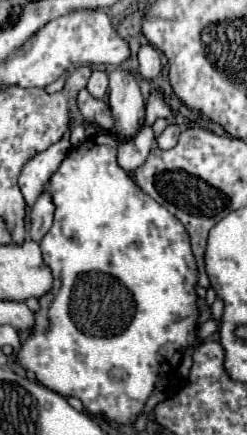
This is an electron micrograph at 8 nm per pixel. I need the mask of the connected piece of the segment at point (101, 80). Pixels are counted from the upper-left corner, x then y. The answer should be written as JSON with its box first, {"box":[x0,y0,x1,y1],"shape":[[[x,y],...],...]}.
{"box":[87,71,107,99],"shape":[[[93,71],[89,83],[87,83],[87,91],[97,97],[97,99],[103,99],[105,93],[107,93],[107,71]]]}

